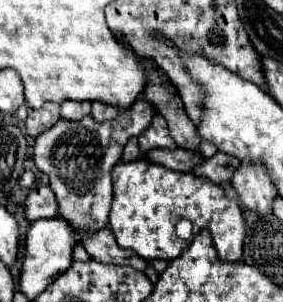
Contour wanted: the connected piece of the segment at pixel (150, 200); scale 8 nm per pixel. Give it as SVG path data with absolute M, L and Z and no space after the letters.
M142 158L124 164L118 162L112 170L112 182L114 200L108 224L120 248L130 248L148 262L156 258L172 260L182 252L184 242L176 236L174 226L180 218L186 218L192 222L194 232L200 232L202 228L210 230L220 260L238 262L242 258L246 222L240 206L226 196L222 186L210 182L208 178L194 176L192 172L174 172Z

